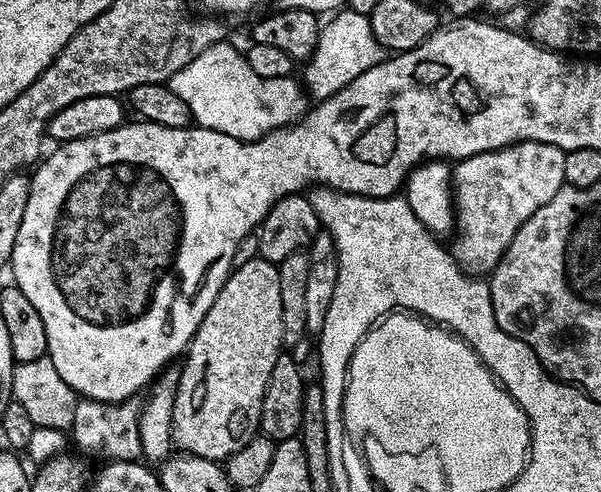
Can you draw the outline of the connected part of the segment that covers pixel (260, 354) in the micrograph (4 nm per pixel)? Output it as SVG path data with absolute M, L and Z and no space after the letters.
M255 259L246 266L233 268L216 301L201 321L192 343L186 349L188 361L180 369L173 408L172 438L181 453L201 456L207 460L223 461L230 448L219 444L220 439L243 442L257 431L264 391L268 389L274 362L282 354L282 298L278 287L278 270L268 260Z

